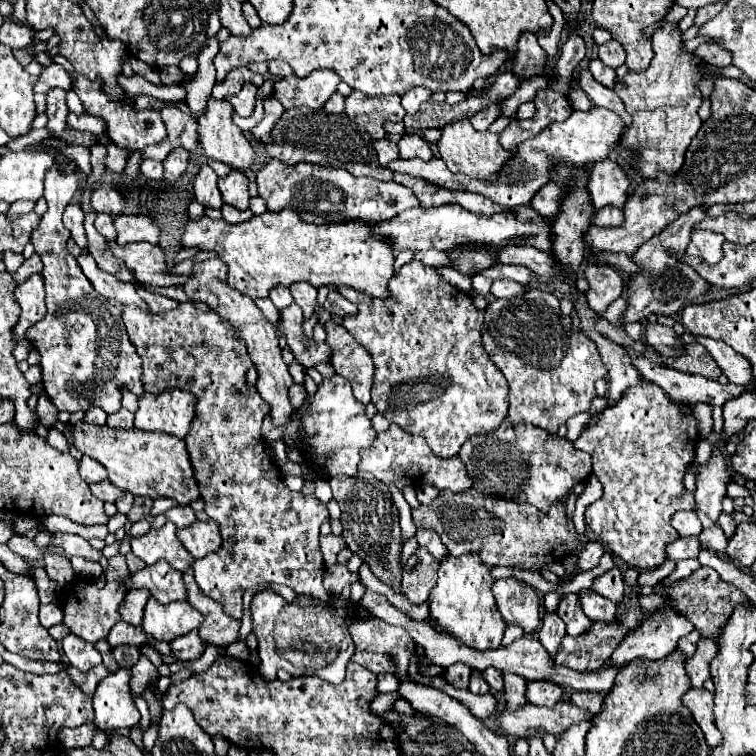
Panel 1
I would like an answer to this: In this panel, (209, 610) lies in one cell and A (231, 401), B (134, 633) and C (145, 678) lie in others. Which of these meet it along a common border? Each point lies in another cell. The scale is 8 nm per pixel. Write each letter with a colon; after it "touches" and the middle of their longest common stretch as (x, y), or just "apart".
A: touches (211, 597)
B: apart
C: apart

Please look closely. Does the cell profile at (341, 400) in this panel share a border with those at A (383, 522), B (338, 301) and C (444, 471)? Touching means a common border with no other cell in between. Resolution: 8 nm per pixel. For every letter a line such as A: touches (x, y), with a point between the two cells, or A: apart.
A: touches (345, 474)
B: apart
C: touches (361, 449)

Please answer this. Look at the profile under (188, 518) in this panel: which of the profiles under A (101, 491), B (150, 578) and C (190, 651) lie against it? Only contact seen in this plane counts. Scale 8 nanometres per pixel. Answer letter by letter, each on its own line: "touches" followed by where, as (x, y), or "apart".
A: apart
B: apart
C: apart

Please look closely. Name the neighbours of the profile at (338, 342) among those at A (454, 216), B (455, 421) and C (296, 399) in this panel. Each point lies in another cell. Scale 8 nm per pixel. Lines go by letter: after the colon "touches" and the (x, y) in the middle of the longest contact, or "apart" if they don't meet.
A: apart
B: touches (367, 352)
C: apart

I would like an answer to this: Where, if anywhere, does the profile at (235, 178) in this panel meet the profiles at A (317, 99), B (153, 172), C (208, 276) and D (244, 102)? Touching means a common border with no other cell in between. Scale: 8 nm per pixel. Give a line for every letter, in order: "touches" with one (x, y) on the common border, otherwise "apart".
A: apart
B: apart
C: apart
D: apart

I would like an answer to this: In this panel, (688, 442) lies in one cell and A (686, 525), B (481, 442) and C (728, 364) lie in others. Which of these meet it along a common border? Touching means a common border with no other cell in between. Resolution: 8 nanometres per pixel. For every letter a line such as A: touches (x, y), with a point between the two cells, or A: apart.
A: touches (675, 513)
B: touches (586, 453)
C: apart

